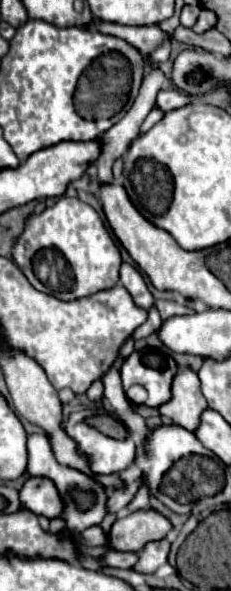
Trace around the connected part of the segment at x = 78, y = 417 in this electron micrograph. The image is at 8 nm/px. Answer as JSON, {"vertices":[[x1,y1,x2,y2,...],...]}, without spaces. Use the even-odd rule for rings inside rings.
{"vertices":[[82,410,66,420,66,432,76,440,80,450,92,458,92,470,100,474,118,474,126,470,136,458,134,438,114,440,86,424,84,420,94,416,94,410]]}

